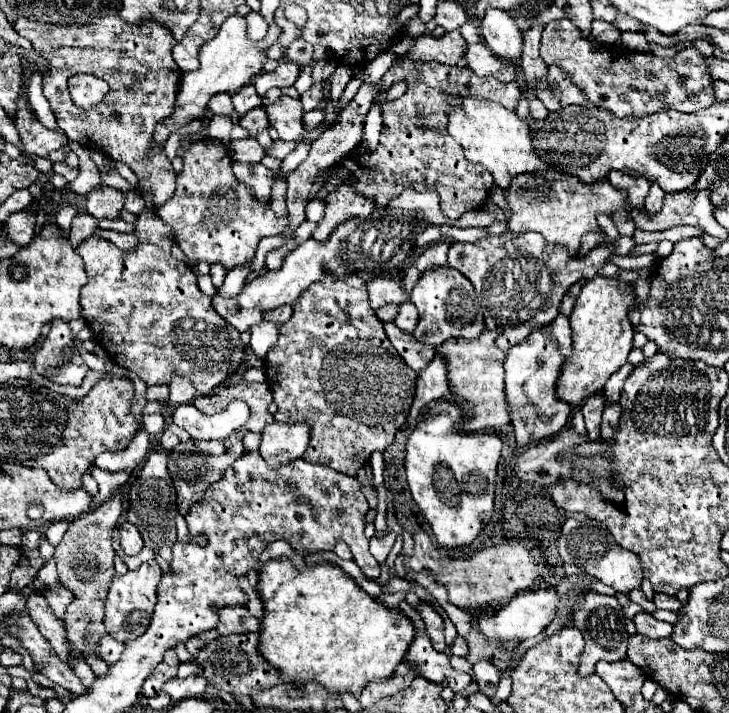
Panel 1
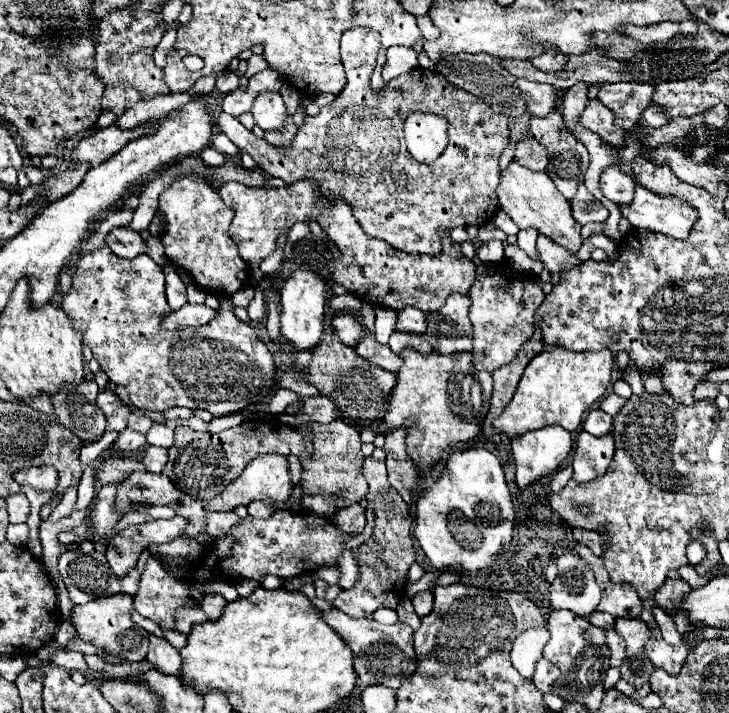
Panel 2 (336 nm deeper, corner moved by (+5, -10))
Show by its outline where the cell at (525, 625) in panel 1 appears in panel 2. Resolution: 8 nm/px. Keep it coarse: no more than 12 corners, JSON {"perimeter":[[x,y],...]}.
{"perimeter":[[556,560],[550,606],[592,614],[600,588],[586,560]]}

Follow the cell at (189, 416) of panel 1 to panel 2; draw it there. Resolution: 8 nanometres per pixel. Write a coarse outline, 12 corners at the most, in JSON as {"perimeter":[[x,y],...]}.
{"perimeter":[[152,424],[146,434],[148,444],[170,448],[174,430]]}

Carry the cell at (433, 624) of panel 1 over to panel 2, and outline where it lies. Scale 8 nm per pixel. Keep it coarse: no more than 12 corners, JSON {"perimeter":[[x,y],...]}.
{"perimeter":[[430,590],[412,598],[414,612],[424,618],[432,612],[434,596]]}

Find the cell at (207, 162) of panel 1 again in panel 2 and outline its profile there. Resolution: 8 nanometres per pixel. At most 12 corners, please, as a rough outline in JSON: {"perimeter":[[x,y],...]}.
{"perimeter":[[202,176],[160,196],[160,236],[198,286],[232,296],[250,272],[234,210]]}

